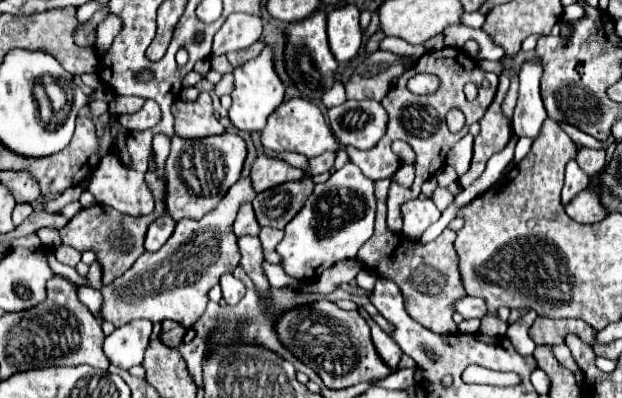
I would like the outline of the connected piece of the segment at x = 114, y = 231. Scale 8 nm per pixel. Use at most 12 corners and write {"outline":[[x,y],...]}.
{"outline":[[163,178],[145,182],[155,212],[133,218],[93,206],[59,230],[63,244],[95,250],[103,284],[145,252],[147,226],[165,212]]}

